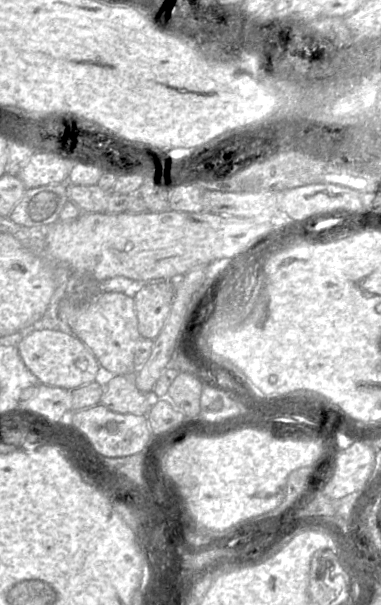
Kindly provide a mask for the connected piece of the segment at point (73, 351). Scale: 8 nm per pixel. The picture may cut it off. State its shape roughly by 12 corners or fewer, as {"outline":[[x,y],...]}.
{"outline":[[36,330],[17,348],[41,384],[74,390],[103,376],[72,333]]}

